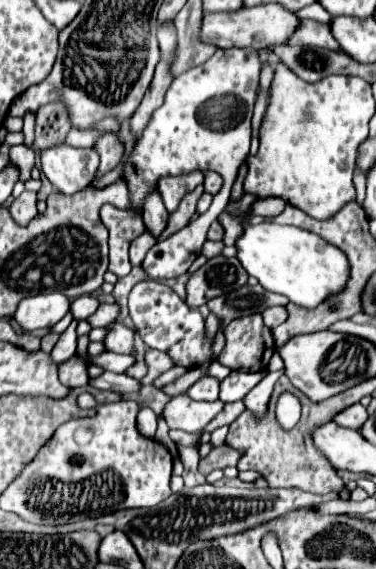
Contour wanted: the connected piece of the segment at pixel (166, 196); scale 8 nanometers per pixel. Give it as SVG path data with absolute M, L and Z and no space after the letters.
M200 171L160 179L160 181L158 181L158 191L160 191L160 195L162 195L164 207L166 207L170 213L176 211L176 207L180 205L180 199L182 199L186 193L190 193L196 185L200 185L202 181L204 181L204 173L200 173Z

